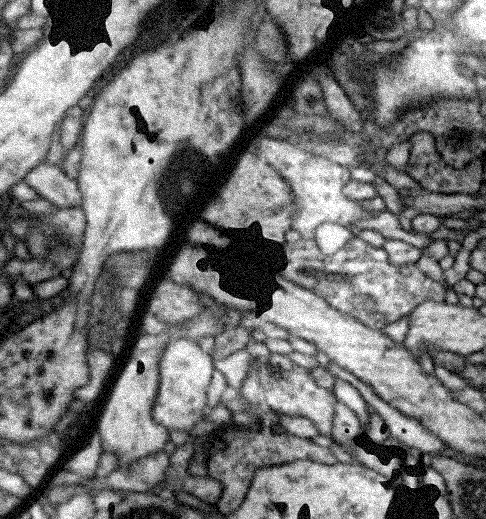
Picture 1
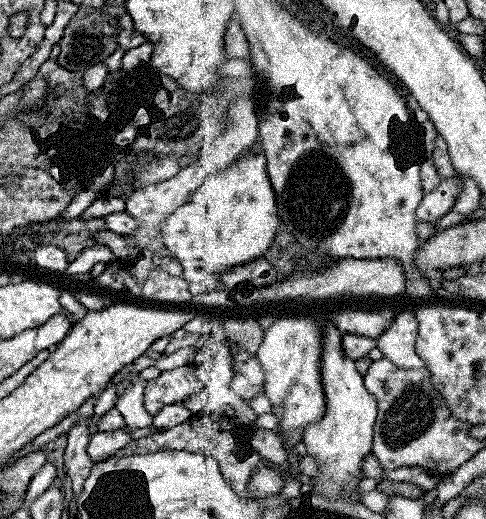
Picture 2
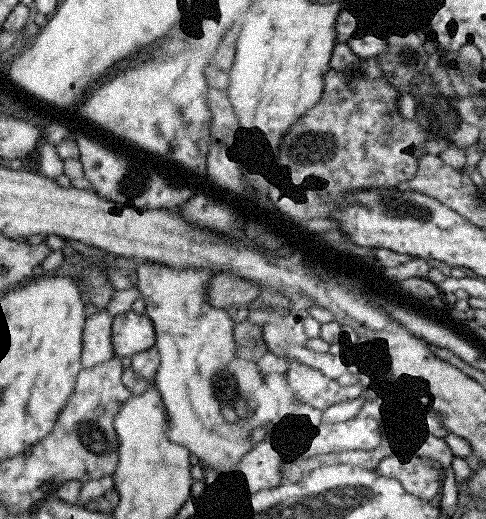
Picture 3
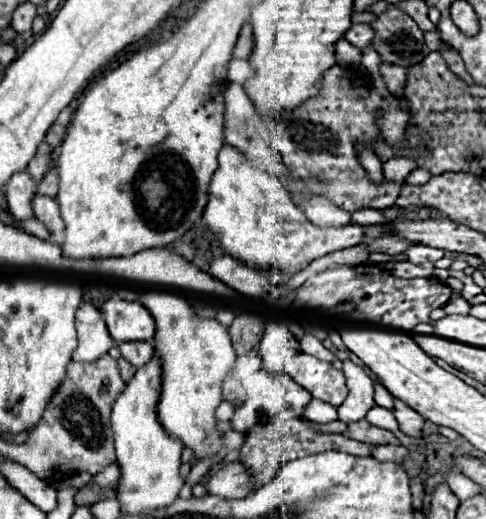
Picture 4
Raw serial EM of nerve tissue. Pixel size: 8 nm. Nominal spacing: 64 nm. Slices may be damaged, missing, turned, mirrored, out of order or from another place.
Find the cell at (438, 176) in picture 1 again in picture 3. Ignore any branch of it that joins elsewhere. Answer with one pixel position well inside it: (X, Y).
(441, 183)

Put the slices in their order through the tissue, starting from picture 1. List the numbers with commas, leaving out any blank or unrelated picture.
1, 2, 4, 3

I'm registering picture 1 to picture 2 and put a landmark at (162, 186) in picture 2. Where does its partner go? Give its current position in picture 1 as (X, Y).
(307, 158)

